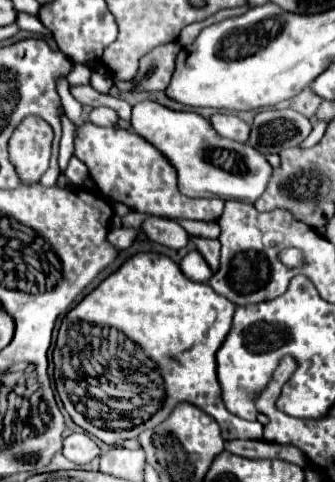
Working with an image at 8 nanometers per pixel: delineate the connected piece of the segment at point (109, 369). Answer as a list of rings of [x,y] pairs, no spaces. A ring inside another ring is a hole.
[[[157,252],[129,256],[119,270],[91,290],[61,322],[53,350],[53,380],[67,414],[95,438],[119,444],[117,440],[137,438],[143,430],[163,422],[179,402],[191,402],[219,422],[225,440],[261,440],[263,426],[231,414],[217,390],[215,352],[231,328],[233,312],[233,302],[219,296],[209,284],[189,280],[169,256]]]

